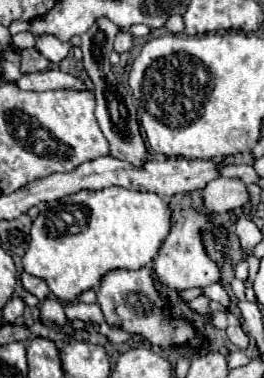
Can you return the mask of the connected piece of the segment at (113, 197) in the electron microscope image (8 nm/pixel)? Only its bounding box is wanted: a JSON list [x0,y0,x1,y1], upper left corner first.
[23,187,171,303]

